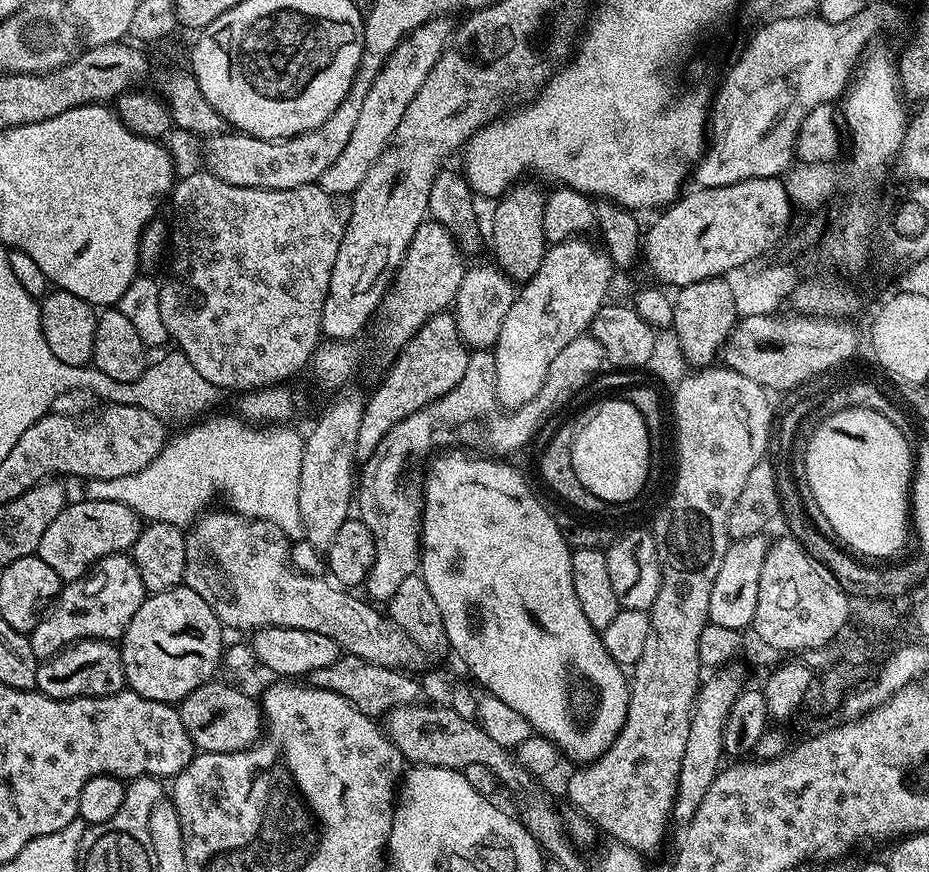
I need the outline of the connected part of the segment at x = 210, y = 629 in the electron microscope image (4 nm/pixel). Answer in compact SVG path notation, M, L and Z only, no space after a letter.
M187 586L153 592L138 606L138 614L130 618L124 639L118 647L127 687L142 698L175 705L185 700L198 686L209 683L222 664L226 647L225 629L206 606L206 598L194 594Z

